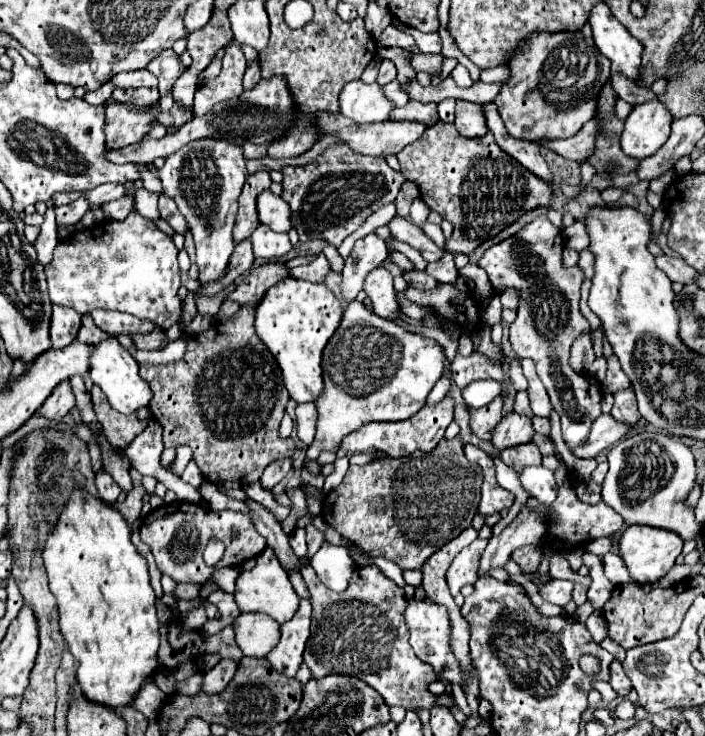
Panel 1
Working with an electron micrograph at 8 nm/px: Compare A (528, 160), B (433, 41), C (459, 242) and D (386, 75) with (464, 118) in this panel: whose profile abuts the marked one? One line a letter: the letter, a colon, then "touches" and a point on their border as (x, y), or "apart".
A: touches (485, 117)
B: apart
C: touches (465, 136)
D: apart

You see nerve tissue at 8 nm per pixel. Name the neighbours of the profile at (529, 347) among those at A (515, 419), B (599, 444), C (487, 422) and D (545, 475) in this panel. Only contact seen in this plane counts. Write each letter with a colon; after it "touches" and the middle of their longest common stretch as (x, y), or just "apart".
A: apart
B: touches (588, 433)
C: apart
D: apart

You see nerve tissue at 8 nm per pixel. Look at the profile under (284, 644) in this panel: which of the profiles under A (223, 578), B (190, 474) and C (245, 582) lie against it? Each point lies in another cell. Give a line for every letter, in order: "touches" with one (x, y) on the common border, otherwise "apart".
A: apart
B: apart
C: touches (294, 615)

